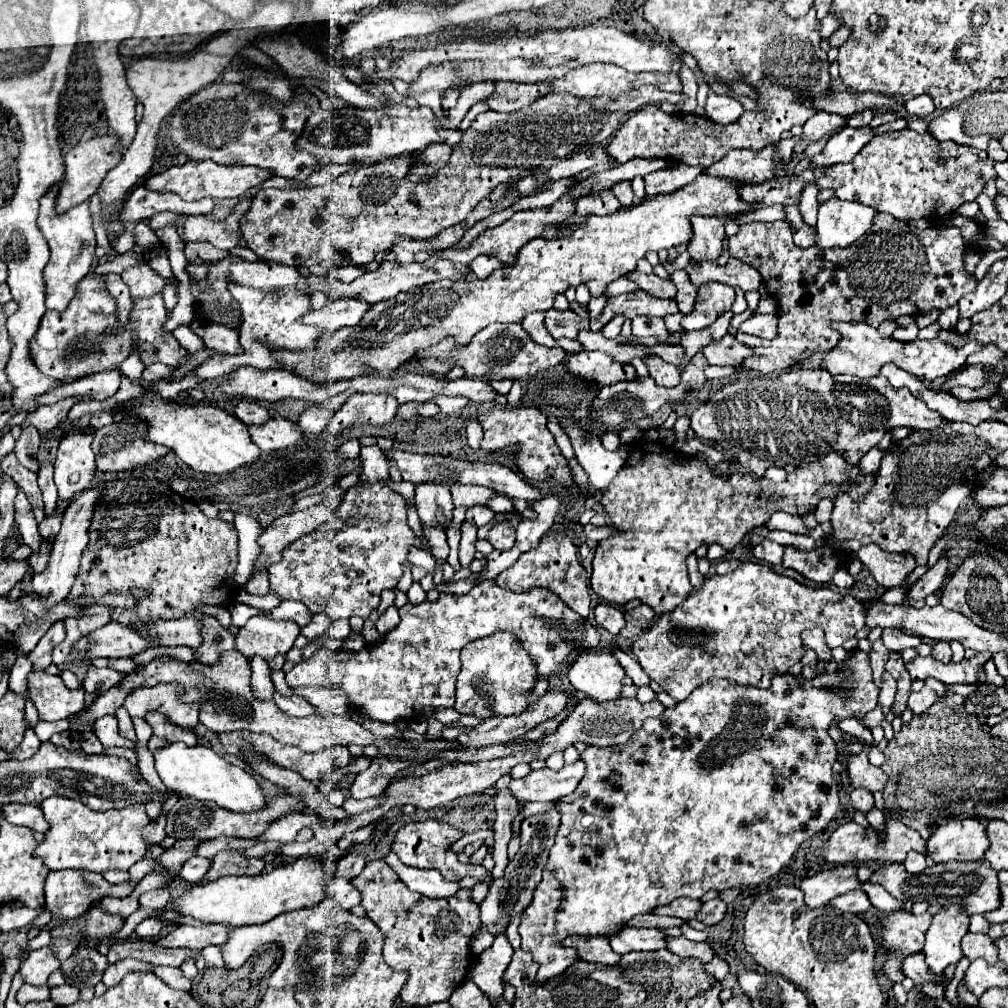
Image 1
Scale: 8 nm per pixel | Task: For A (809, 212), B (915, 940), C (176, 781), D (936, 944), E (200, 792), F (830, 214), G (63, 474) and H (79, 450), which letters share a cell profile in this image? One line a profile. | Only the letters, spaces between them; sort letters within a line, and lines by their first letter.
A
B
C E
D
F
G H

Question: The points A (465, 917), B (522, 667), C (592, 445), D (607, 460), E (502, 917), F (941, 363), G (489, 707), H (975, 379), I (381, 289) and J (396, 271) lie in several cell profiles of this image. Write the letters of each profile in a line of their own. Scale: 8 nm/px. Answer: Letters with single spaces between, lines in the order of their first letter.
A
B G
C D
E
F
H
I J

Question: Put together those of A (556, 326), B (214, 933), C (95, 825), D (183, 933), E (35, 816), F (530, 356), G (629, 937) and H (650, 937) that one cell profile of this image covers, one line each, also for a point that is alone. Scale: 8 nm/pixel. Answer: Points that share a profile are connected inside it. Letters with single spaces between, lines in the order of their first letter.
A
B D
C
E
F
G H

